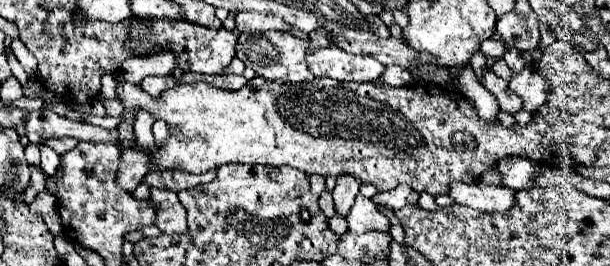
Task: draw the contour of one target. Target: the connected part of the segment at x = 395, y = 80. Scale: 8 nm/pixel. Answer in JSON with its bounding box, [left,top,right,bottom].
[380,67,414,87]

